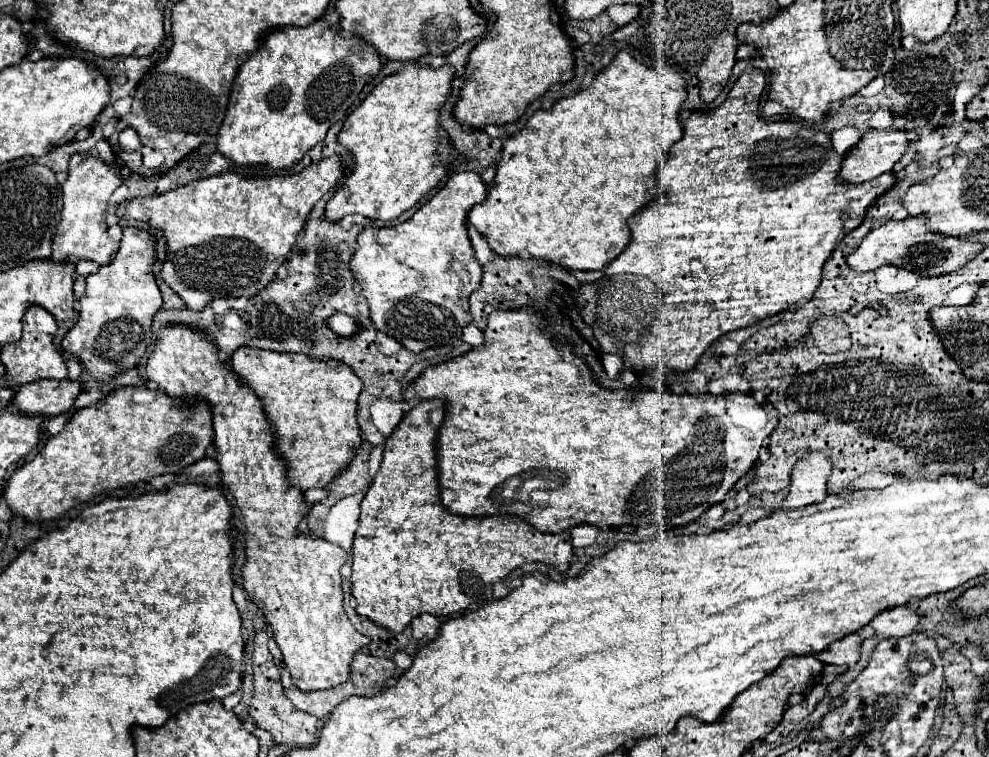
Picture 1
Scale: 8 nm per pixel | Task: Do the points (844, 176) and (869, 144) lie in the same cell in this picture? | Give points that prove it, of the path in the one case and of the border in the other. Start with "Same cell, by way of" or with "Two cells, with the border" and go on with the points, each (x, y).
Same cell, by way of (849, 170)

